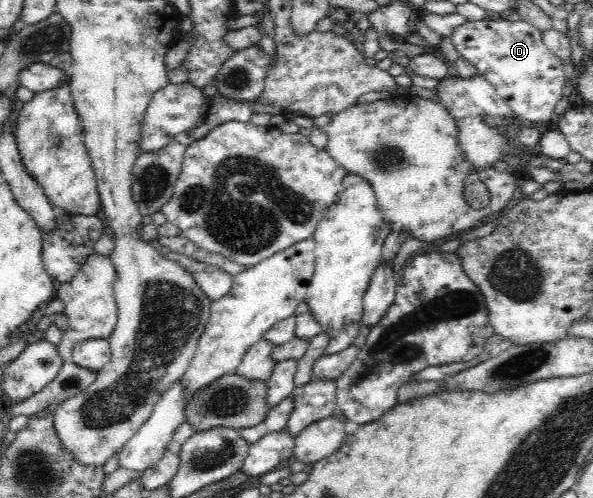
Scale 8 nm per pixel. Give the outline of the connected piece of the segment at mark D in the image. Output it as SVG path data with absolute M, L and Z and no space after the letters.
M484 18L478 21L466 21L462 26L457 26L449 37L450 44L455 46L455 51L460 52L462 57L474 64L478 75L482 75L494 85L514 114L528 122L538 124L538 122L548 122L552 118L554 106L563 97L562 88L567 82L566 74L562 69L564 62L544 44L542 33L540 29L522 19L510 21L504 18L497 20Z

